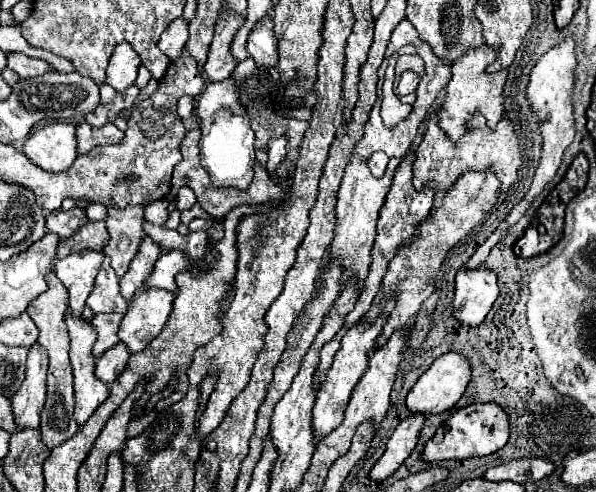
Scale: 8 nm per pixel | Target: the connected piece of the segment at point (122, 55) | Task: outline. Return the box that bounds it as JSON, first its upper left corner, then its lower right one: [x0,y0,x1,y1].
[107,43,140,92]

